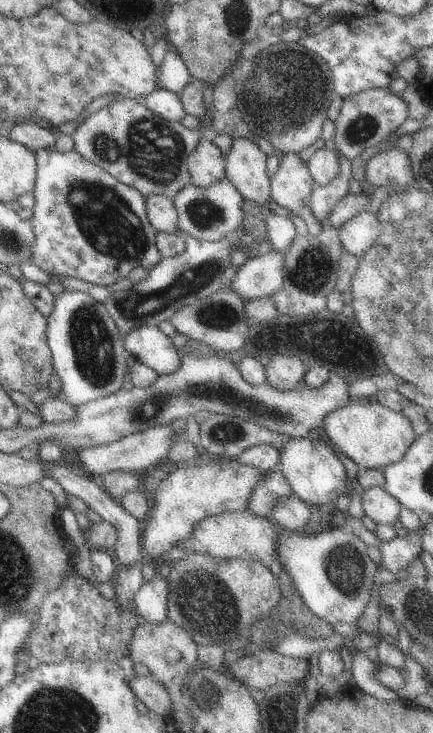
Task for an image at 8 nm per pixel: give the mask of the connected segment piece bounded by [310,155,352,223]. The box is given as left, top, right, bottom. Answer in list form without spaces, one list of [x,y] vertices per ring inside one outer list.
[[[344,155],[340,156],[339,161],[339,175],[326,186],[315,186],[312,191],[310,208],[316,222],[326,221],[335,204],[349,193],[348,180],[352,177],[352,161]]]

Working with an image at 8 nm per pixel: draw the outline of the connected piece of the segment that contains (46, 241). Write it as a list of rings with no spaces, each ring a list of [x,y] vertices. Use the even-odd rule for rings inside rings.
[[[40,149],[35,152],[37,179],[35,205],[30,222],[35,234],[33,262],[47,273],[73,276],[104,287],[127,278],[133,268],[145,268],[150,272],[161,260],[157,249],[157,230],[147,217],[146,197],[133,186],[117,181],[95,162],[84,158],[76,149],[59,152]]]

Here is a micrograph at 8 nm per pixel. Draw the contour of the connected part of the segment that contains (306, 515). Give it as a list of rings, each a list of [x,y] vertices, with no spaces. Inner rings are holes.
[[[295,494],[279,498],[272,509],[270,520],[286,531],[302,531],[311,517],[311,506]]]

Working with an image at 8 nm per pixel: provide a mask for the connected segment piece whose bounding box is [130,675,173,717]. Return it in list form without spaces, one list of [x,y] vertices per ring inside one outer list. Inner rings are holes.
[[[151,675],[138,677],[135,676],[130,681],[130,686],[134,694],[156,714],[167,717],[171,715],[173,705],[166,689]]]

